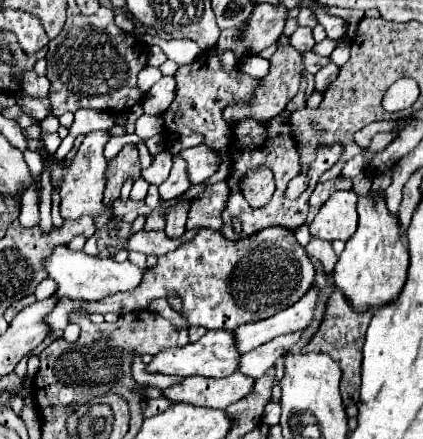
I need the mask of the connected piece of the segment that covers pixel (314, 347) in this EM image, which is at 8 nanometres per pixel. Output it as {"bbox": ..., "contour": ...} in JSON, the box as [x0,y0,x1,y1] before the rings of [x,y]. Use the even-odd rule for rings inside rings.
{"bbox":[302,289,372,405],"contour":[[[336,289],[328,297],[328,305],[326,305],[326,313],[324,313],[324,319],[320,323],[320,329],[314,333],[310,343],[306,347],[302,347],[304,353],[326,353],[326,355],[330,355],[340,365],[340,369],[342,369],[342,387],[340,387],[340,391],[342,391],[344,405],[358,403],[362,345],[364,345],[364,333],[368,329],[370,319],[372,319],[372,311],[368,311],[368,313],[352,311],[348,301],[344,301],[344,295]]]}

